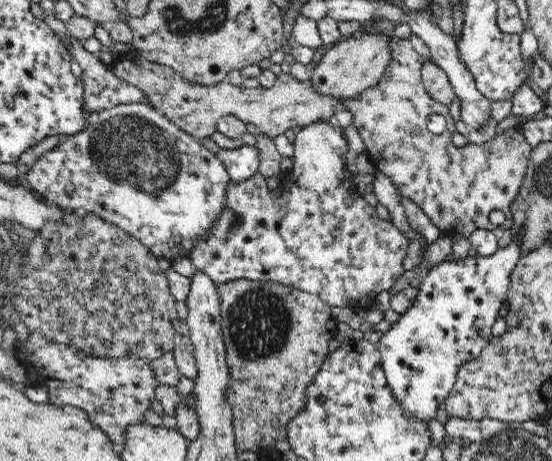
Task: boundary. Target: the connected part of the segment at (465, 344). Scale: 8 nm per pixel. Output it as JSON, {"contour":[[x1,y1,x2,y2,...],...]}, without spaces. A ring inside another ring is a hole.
{"contour":[[520,229,513,236,512,242,503,249,497,250,489,257,455,258,454,261,443,262,433,266,427,276,421,279,419,294,411,308,382,334,375,348,380,352,386,381,390,384,395,398,400,402,404,414,412,420,429,422,435,420,439,406,451,394,459,368,468,361,479,358,483,348,487,346,491,334,491,326,499,318,499,311,507,303,511,274,519,260,524,256,521,251,525,229]]}

